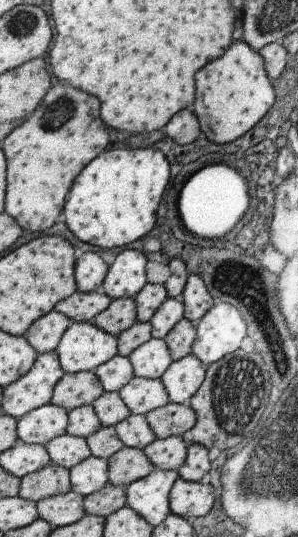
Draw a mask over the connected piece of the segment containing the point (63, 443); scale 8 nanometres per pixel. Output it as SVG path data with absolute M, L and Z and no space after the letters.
M66 432L49 440L44 447L50 463L67 469L90 455L85 438L69 435Z

